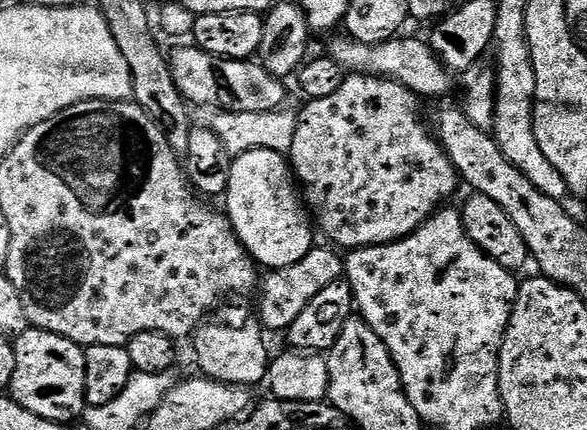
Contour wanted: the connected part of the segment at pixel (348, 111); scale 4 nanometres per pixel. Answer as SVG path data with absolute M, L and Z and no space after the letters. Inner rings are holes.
M352 72L334 96L325 96L322 100L313 98L307 105L296 119L290 165L302 187L311 217L319 229L320 226L324 229L329 243L337 242L332 244L345 246L345 251L351 252L361 246L397 242L413 234L455 192L458 175L450 156L435 133L416 119L421 99L392 78Z

